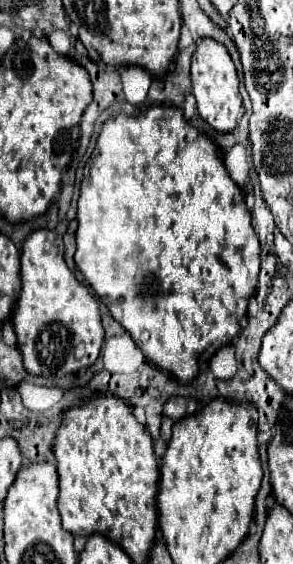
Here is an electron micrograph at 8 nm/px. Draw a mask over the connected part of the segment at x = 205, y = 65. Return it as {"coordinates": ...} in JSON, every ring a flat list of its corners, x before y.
{"coordinates":[[204,37,196,45,196,51,192,55,192,93,196,93,200,117,208,121,216,131,232,131,244,113,242,97,238,91,236,67,226,53,226,47,218,41,210,41,210,37]]}

